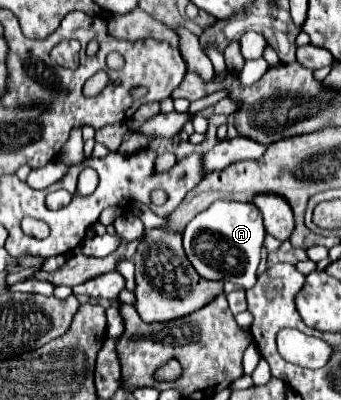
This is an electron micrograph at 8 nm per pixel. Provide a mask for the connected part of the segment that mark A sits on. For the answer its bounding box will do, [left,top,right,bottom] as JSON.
[183,201,265,289]

